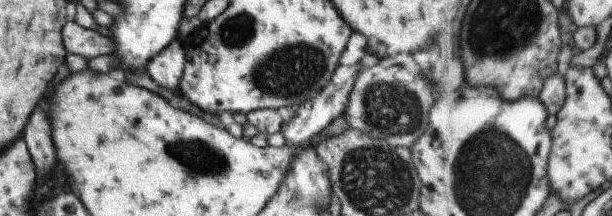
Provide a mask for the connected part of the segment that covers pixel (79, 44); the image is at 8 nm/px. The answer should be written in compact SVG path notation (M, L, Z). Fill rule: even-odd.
M73 21L63 27L63 43L69 53L81 55L85 59L109 55L113 51L113 43L109 41L109 37L103 37L91 29L83 29Z

